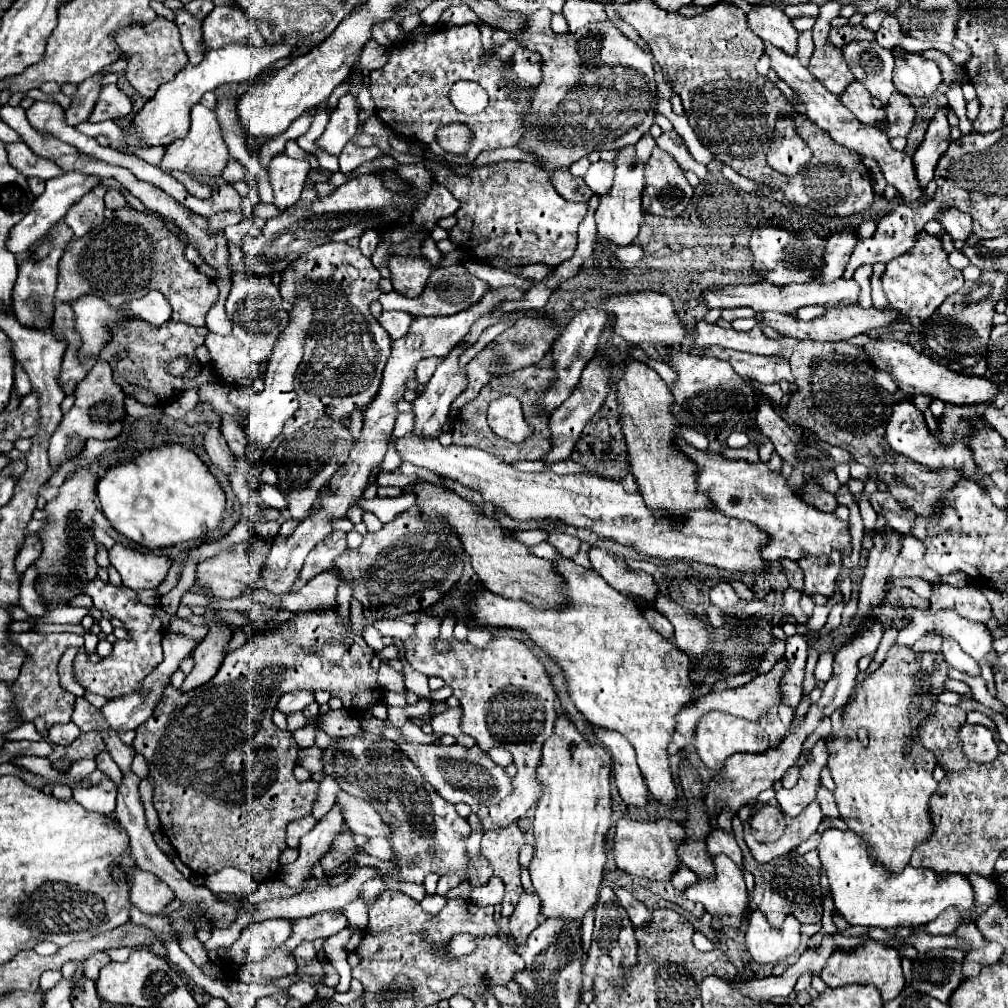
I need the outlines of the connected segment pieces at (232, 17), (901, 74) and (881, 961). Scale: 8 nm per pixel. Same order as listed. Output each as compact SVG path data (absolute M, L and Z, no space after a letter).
M215 7L203 21L203 39L209 49L227 43L247 43L253 27L239 7Z
M903 51L903 55L895 55L893 83L907 97L931 95L941 83L941 71L935 61L919 53Z
M869 941L867 945L855 949L853 953L833 953L829 957L829 961L825 963L823 971L819 973L819 977L829 985L829 987L843 987L843 985L851 985L851 983L859 983L859 985L875 985L881 993L883 1001L891 1001L895 999L903 987L905 987L905 977L901 971L901 955L895 949L887 949L877 941Z

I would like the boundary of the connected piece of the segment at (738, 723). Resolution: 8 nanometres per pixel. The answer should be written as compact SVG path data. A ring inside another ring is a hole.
M711 711L699 721L699 727L695 733L695 749L697 749L697 755L701 757L701 761L709 769L721 771L725 759L731 757L733 753L763 753L763 751L767 751L769 739L759 723L739 719L729 713L721 713L721 711Z

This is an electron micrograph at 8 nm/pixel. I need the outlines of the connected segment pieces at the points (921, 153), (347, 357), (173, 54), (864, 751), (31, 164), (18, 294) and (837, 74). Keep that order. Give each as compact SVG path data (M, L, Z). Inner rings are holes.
M939 109L933 121L929 123L929 129L925 133L923 143L913 155L915 163L915 177L919 179L919 185L925 189L927 183L933 179L933 171L937 167L939 157L947 151L951 135L949 135L949 121L947 121L949 109Z
M325 243L325 245L319 245L319 247L311 249L309 253L301 255L295 263L291 263L291 265L281 273L279 291L281 291L283 299L285 299L285 301L293 301L295 295L307 295L307 299L311 299L311 303L313 303L313 307L315 307L315 323L311 323L309 341L303 345L303 351L305 351L305 353L303 353L303 363L299 365L299 371L295 373L295 393L337 393L337 417L339 417L339 419L349 417L349 415L351 415L355 409L359 409L359 407L367 407L369 401L377 395L379 385L381 385L381 373L383 373L383 367L385 367L385 363L387 363L387 357L389 357L389 353L391 353L391 337L389 337L389 333L377 323L377 319L375 319L375 317L371 315L371 311L369 311L369 303L381 295L381 291L379 291L379 279L381 279L381 275L379 275L379 271L373 267L371 259L363 257L357 247L349 247L347 243Z
M155 19L147 25L125 27L125 29L117 31L115 41L129 55L125 77L143 99L151 99L155 95L155 91L159 89L159 85L171 81L179 73L179 69L183 69L187 65L187 55L179 41L179 29L173 21Z
M893 645L887 661L863 683L857 685L857 697L845 705L843 727L835 737L827 737L829 745L829 767L833 781L837 785L837 809L841 819L855 831L869 847L871 859L875 863L887 867L887 871L903 871L909 865L913 849L927 841L933 833L933 821L929 815L929 799L937 791L937 781L933 779L935 759L931 755L907 753L907 727L909 727L909 697L915 693L931 693L937 695L943 691L943 683L947 681L947 663L941 655L925 655L921 661L915 661L913 651L907 647ZM863 727L869 731L869 747L861 747L857 741L857 729ZM905 761L911 761L911 767L905 769Z
M23 141L17 143L5 143L11 165L23 173L25 177L41 177L41 179L53 179L63 175L63 171L49 159L43 159L39 155L35 155Z
M59 221L55 227L49 229L47 235L51 235L51 251L49 251L47 259L39 259L39 263L31 263L31 259L25 257L19 263L19 277L13 287L13 307L15 307L17 319L27 327L37 327L37 329L47 327L49 321L53 320L59 259L67 247L67 243L73 237L73 231L69 229L69 225L65 221Z
M827 1L821 5L819 17L812 29L815 53L807 65L811 75L815 75L835 95L841 95L851 81L855 81L855 75L851 75L841 49L827 43L829 21L839 17L841 7L843 5L839 1Z

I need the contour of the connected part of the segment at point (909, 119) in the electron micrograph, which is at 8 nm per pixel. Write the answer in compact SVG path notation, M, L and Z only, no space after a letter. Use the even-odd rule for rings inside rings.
M895 91L891 95L891 101L889 101L885 113L887 113L887 127L885 127L887 131L885 133L889 137L907 137L913 127L913 121L915 121L915 109L909 103L909 99L903 93Z

